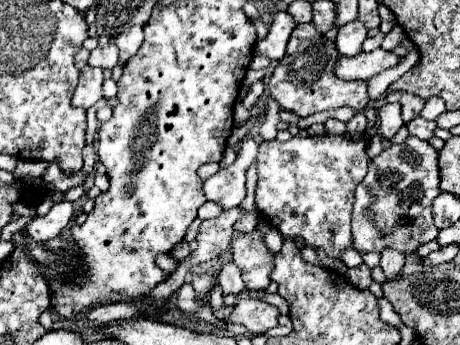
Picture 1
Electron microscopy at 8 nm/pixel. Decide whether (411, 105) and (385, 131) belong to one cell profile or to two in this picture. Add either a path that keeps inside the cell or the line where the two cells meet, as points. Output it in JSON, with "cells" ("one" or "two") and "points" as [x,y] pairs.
{"cells":"two","points":[[387,103],[400,104],[401,117],[405,123]]}

